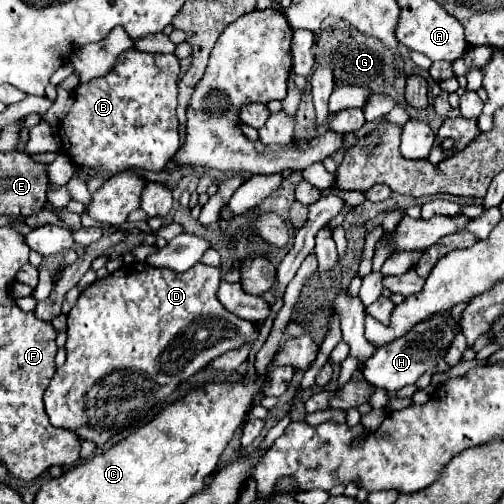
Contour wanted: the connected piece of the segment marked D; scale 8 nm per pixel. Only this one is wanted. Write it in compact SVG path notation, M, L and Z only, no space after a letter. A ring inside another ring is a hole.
M132 262L114 274L90 284L68 314L66 362L50 380L44 392L44 406L50 422L56 428L66 428L78 434L80 440L90 440L104 446L112 436L126 430L146 398L170 396L182 382L204 370L214 358L242 348L254 346L260 336L260 324L242 320L218 302L218 288L222 282L220 268L194 264L188 272L170 272L166 268L152 268L146 262Z

